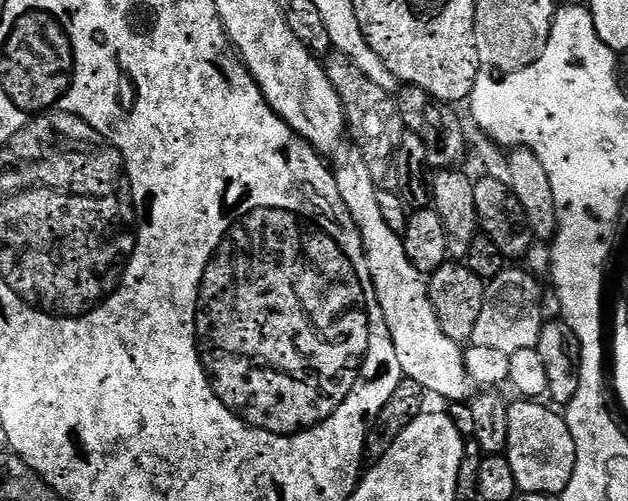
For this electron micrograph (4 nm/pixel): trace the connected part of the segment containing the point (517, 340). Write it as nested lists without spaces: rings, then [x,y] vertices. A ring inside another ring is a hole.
[[[507,269],[488,280],[485,289],[483,309],[479,313],[479,321],[475,324],[475,333],[471,343],[483,349],[503,349],[503,353],[519,353],[519,349],[536,347],[541,336],[541,300],[543,287],[537,284],[533,275],[525,271]]]

